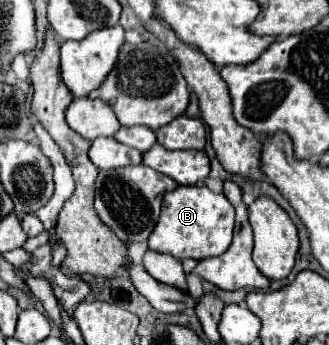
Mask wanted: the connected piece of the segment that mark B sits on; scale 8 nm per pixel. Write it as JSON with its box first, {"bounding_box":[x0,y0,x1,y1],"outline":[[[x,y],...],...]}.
{"bounding_box":[149,185,235,261],"outline":[[[207,185],[177,187],[165,195],[161,217],[149,237],[149,249],[173,255],[175,259],[193,257],[197,261],[225,253],[233,237],[235,211],[223,193],[213,193]]]}

